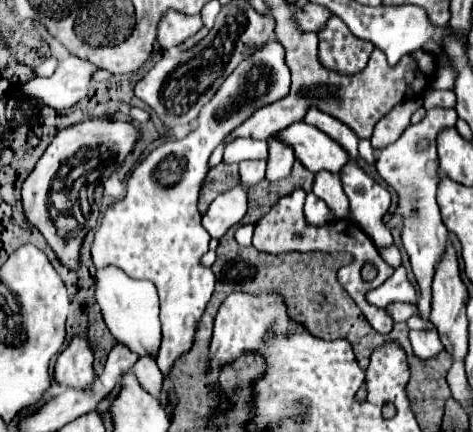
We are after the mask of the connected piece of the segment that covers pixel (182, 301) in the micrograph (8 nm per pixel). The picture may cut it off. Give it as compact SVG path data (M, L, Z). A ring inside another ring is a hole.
M276 39L256 51L250 71L254 71L254 67L260 67L266 85L274 81L274 89L268 89L266 93L268 97L248 101L246 107L240 105L234 95L214 95L200 111L196 129L180 141L170 141L152 149L146 159L132 169L126 181L128 191L124 199L108 205L92 241L90 253L96 267L116 265L132 279L148 279L156 285L162 321L162 343L156 361L164 375L174 361L190 349L194 329L216 283L214 273L200 267L200 257L208 251L210 235L204 229L202 215L196 207L200 185L208 173L208 159L232 129L244 123L256 109L286 97L290 89L290 69L284 59L284 47Z

